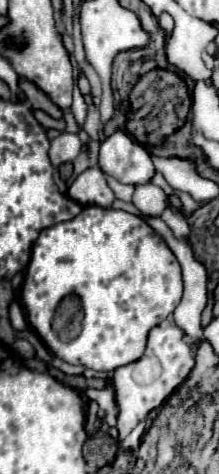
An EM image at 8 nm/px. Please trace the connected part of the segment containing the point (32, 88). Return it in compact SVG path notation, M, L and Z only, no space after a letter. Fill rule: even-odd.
M20 78L18 85L25 93L27 100L29 99L34 110L45 110L46 113L50 114L54 118L60 118L63 116L61 109L53 104L53 102L46 97L47 95L44 92L41 92L35 84L24 78Z

